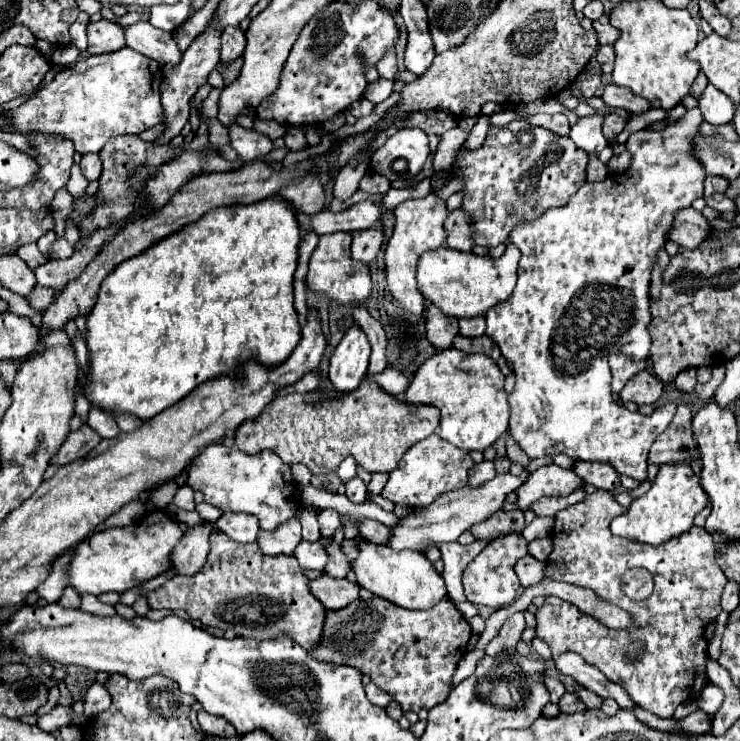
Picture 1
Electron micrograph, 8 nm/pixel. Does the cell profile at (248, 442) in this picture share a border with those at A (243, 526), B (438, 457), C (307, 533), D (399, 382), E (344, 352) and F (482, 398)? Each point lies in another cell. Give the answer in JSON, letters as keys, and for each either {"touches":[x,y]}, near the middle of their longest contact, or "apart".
{"A":"apart","B":{"touches":[410,447]},"C":"apart","D":{"touches":[380,386]},"E":{"touches":[353,389]},"F":{"touches":[426,405]}}

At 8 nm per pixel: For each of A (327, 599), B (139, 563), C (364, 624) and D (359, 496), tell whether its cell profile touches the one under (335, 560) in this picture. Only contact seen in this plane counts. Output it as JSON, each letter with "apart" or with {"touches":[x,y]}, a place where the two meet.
{"A":{"touches":[334,577]},"B":"apart","C":"apart","D":"apart"}

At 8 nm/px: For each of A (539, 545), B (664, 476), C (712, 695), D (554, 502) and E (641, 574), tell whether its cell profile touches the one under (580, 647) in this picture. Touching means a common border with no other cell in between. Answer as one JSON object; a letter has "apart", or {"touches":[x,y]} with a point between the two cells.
{"A":{"touches":[552,548]},"B":{"touches":[641,541]},"C":{"touches":[702,690]},"D":{"touches":[570,505]},"E":{"touches":[626,594]}}

